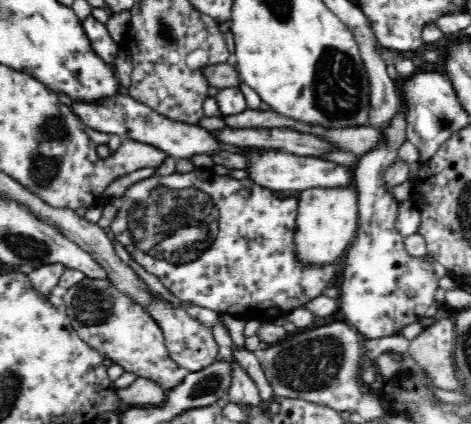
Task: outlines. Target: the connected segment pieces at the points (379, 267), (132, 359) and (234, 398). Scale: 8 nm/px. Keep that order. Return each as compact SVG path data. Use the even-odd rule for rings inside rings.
M400 107L389 125L381 128L382 140L368 153L359 157L353 169L358 191L359 228L346 254L346 267L342 274L342 286L338 301L340 311L344 314L344 322L354 328L363 338L382 338L399 334L399 330L425 318L426 310L436 304L434 292L438 290L438 275L432 264L425 257L414 257L405 250L403 236L395 228L400 202L392 194L392 188L384 181L384 172L392 166L398 158L398 148L406 142L406 110Z
M85 276L84 280L64 290L63 302L71 327L78 336L103 358L122 366L124 372L153 380L166 391L178 385L189 373L171 359L158 322L128 295L120 292L111 281Z
M233 358L230 360L230 380L229 402L238 406L242 406L242 404L249 404L249 406L263 404L258 387L250 378L249 373Z

